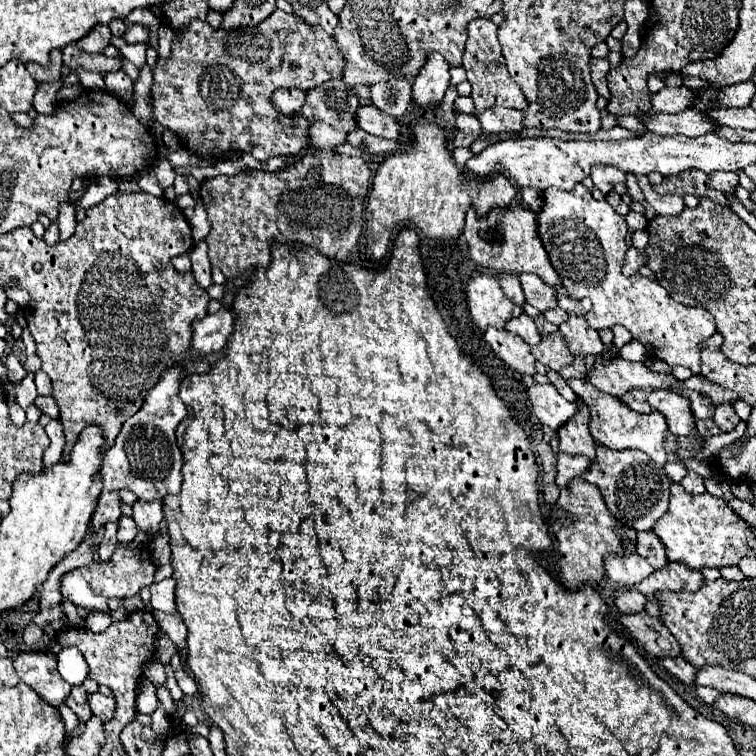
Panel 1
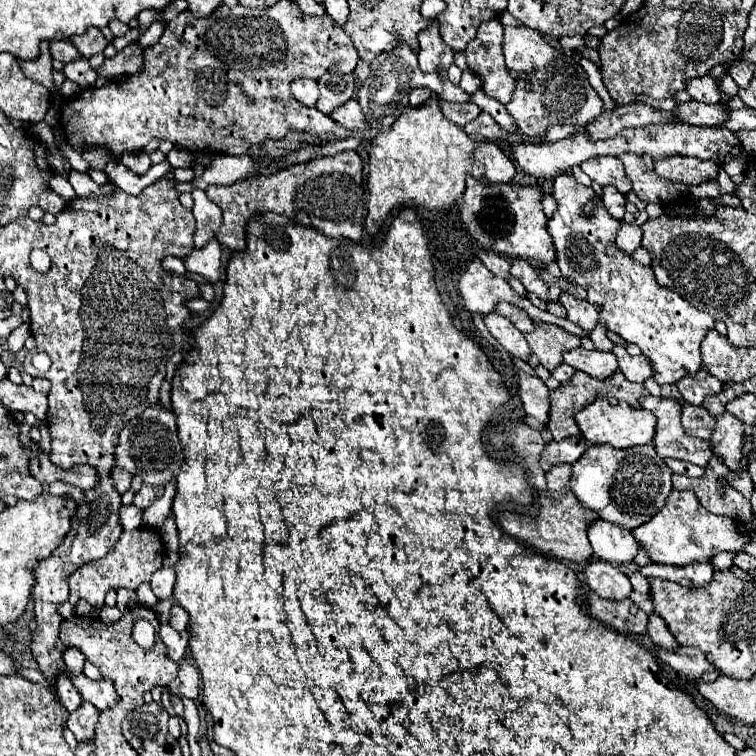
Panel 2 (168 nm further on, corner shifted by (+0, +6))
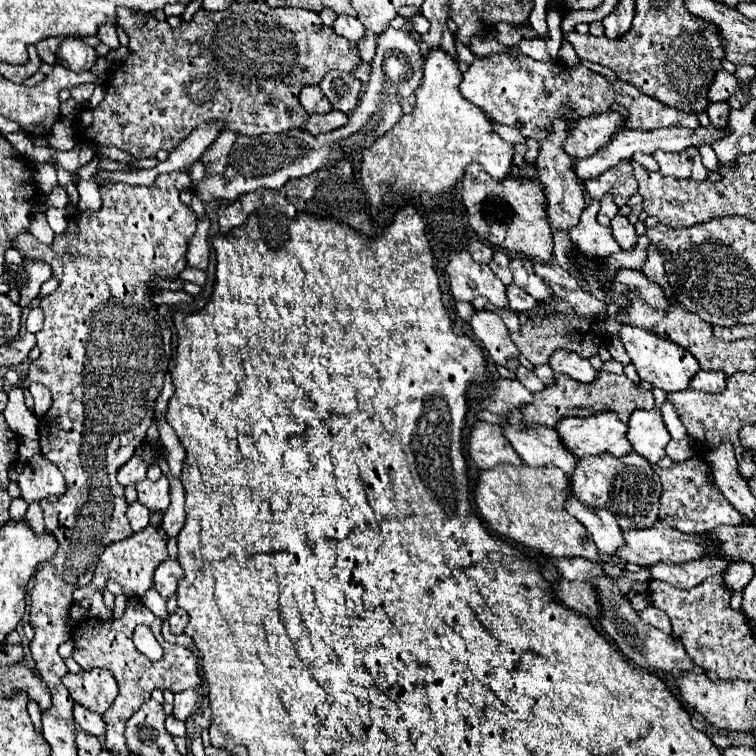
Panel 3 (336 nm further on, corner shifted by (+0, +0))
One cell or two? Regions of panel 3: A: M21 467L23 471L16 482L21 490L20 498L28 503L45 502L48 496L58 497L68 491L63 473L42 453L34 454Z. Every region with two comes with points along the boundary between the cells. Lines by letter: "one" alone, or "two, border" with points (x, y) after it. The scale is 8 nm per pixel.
A: one

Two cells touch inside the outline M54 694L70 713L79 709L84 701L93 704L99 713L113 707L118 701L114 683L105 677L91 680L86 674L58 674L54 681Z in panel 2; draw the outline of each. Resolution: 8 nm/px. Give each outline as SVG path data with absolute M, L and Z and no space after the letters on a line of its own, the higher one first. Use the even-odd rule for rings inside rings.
M78 673L70 675L70 680L83 697L83 701L93 704L99 713L113 707L118 701L114 683L108 678L91 680L86 674Z
M58 674L54 681L54 694L59 703L70 713L79 709L83 703L83 697L70 680L69 674Z

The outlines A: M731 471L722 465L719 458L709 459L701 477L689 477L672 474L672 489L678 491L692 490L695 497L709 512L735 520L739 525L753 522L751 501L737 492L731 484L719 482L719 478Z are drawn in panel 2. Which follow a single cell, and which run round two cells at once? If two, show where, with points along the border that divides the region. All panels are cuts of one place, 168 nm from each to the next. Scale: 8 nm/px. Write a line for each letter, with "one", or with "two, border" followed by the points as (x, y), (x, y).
A: one

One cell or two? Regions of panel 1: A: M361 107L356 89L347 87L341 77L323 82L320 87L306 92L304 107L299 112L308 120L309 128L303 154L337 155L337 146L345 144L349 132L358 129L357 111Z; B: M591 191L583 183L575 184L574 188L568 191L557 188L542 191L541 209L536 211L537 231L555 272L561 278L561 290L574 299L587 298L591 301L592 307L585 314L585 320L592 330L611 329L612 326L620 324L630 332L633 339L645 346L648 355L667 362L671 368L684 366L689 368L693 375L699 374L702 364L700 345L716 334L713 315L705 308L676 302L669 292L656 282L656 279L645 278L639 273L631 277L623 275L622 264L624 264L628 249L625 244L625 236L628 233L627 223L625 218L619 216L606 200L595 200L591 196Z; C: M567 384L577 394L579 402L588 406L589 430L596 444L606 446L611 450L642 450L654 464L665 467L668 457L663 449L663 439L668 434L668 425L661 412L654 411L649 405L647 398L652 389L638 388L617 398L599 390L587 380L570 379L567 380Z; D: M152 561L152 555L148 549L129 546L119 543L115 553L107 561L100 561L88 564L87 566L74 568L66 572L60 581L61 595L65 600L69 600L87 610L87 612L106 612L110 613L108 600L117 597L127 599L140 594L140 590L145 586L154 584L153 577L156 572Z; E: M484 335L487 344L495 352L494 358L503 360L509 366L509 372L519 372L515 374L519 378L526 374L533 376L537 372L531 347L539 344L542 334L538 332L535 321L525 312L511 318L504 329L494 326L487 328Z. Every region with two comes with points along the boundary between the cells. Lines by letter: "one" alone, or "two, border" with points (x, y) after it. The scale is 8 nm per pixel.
A: one
B: one
C: two, border (618, 398), (622, 399), (636, 411), (644, 413), (653, 411)
D: one
E: two, border (503, 329), (516, 333), (530, 347)

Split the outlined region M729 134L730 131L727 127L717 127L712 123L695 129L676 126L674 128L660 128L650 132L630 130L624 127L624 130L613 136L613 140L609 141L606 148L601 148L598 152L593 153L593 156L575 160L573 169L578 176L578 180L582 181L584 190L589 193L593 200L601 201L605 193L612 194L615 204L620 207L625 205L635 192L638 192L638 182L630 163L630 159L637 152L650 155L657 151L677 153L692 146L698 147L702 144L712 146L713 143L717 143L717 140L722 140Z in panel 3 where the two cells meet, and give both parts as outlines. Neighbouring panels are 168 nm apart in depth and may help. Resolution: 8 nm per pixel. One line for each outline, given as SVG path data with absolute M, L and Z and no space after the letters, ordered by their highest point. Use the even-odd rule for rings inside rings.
M712 123L695 129L676 126L674 128L660 128L650 132L630 130L624 127L624 130L621 130L621 132L618 132L615 136L613 136L613 140L609 141L606 148L601 148L598 152L593 153L593 156L575 160L573 169L578 176L578 180L584 181L588 180L588 178L600 175L602 172L606 172L608 168L612 168L614 165L622 162L622 160L630 161L632 156L636 155L637 152L650 155L653 155L653 153L656 153L657 151L677 153L692 146L698 147L702 144L712 146L713 143L717 143L717 140L722 140L722 138L726 138L729 134L730 131L727 127L717 127Z
M630 161L622 162L608 168L593 178L582 181L584 190L593 200L601 201L605 193L612 194L618 207L625 205L638 192L638 182L633 174Z

